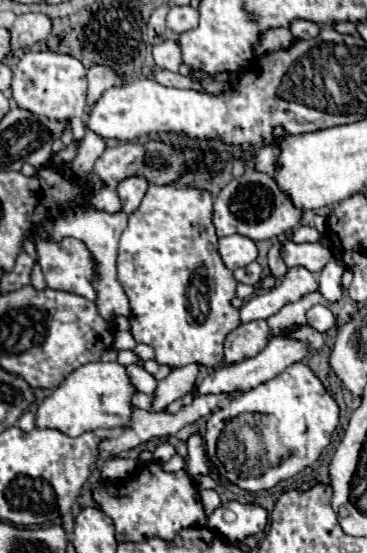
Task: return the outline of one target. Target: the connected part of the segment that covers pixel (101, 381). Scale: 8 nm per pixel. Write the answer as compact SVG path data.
M88 363L70 373L64 383L48 395L36 411L36 427L60 429L70 437L78 437L86 431L96 429L116 429L126 427L132 417L132 395L136 387L132 385L128 371L120 363Z

